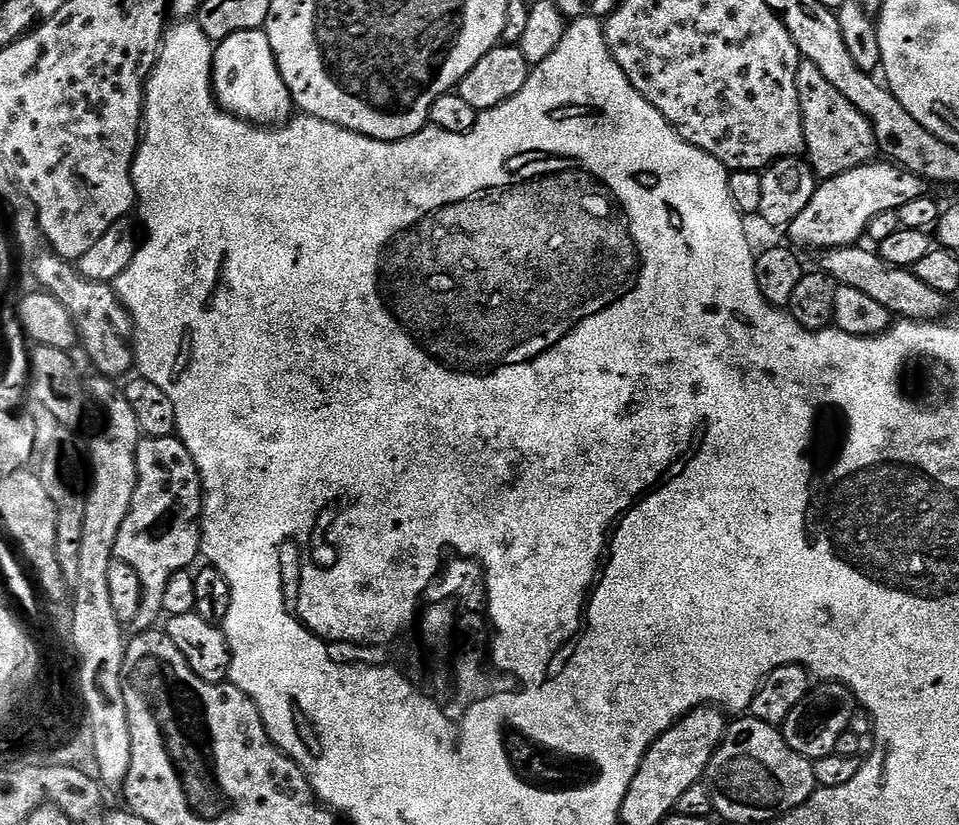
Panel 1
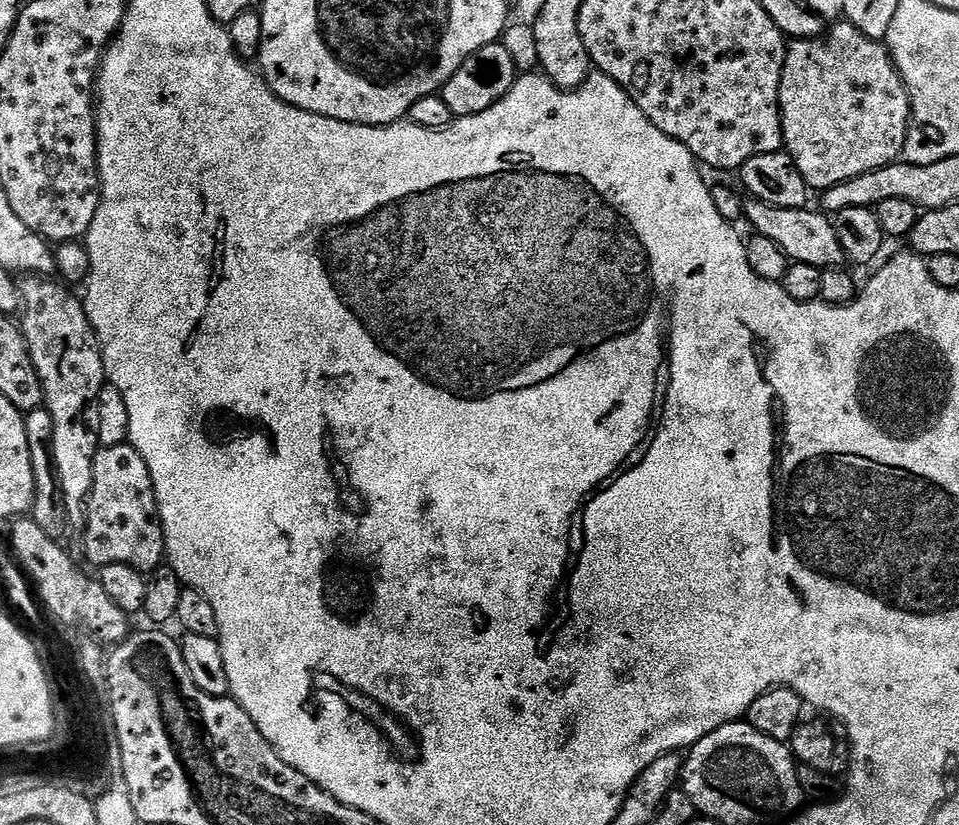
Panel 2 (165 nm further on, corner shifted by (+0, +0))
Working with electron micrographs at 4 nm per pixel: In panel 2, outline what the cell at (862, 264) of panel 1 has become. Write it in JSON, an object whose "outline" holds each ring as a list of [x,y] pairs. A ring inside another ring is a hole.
{"outline":[[[751,198],[743,201],[743,219],[752,223],[752,232],[778,242],[789,261],[821,270],[841,267],[846,260],[842,242],[834,234],[831,219],[823,211],[807,208],[772,208],[766,202]]]}

